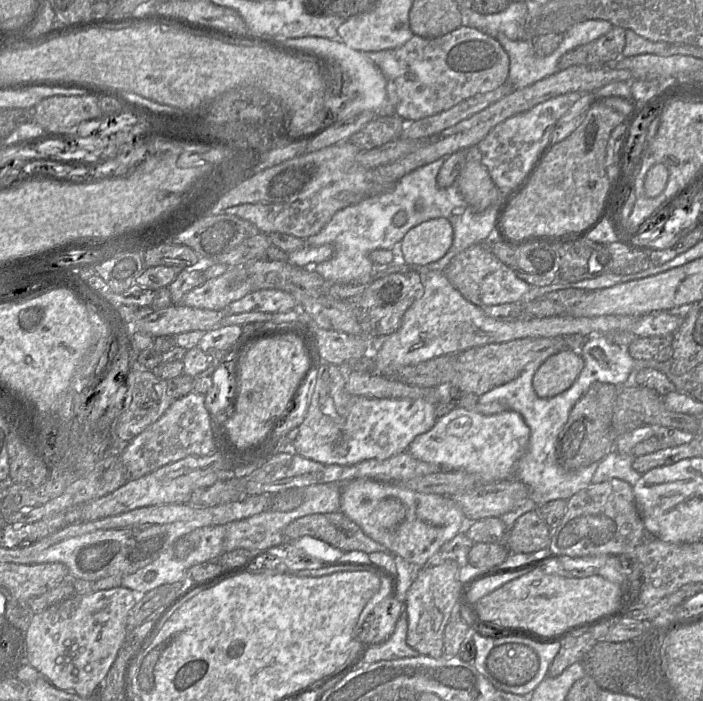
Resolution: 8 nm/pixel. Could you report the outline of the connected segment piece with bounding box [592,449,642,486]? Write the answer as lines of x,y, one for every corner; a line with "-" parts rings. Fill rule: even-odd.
611,450
598,465
593,475
592,483
601,483
609,479
617,478
634,486
642,474
633,468
634,456
632,454
620,454

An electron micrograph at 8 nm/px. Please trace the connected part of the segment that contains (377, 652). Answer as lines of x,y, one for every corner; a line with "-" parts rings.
400,586
393,595
403,602
403,612
399,617
393,633
384,642
366,646
362,665
370,665
383,660
417,657
420,654
407,644
408,620
404,611
407,586

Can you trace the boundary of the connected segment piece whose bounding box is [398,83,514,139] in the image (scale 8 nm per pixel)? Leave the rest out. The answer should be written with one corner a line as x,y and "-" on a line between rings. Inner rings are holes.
505,83
493,91
476,94
435,115
406,122
398,139
419,139
436,136
443,130
484,110
491,104
510,94
513,90
514,88
511,85

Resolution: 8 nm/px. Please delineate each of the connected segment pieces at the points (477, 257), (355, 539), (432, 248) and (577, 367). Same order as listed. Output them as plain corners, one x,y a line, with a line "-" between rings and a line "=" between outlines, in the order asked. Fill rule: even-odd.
482,244
473,245
457,254
443,272
467,301
480,308
518,303
531,289
531,286
520,279
512,268
501,262
=
342,511
310,514
292,521
284,529
284,540
311,536
343,552
361,551
367,554
386,551
=
446,218
424,221
410,229
398,246
398,258
410,266
425,266
441,259
453,243
453,228
=
564,349
548,357
533,377
533,389
541,398
553,398
568,390
584,368
578,350

